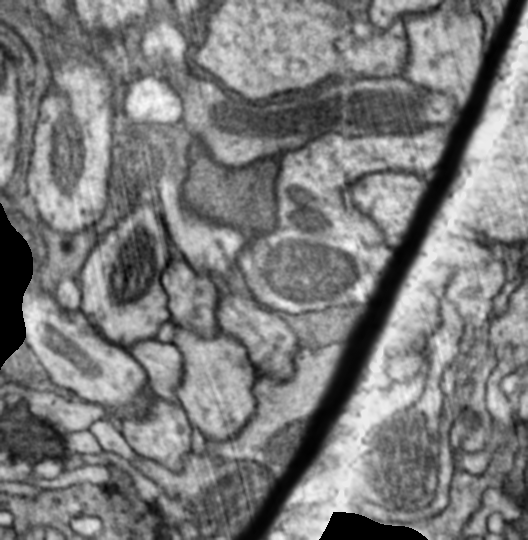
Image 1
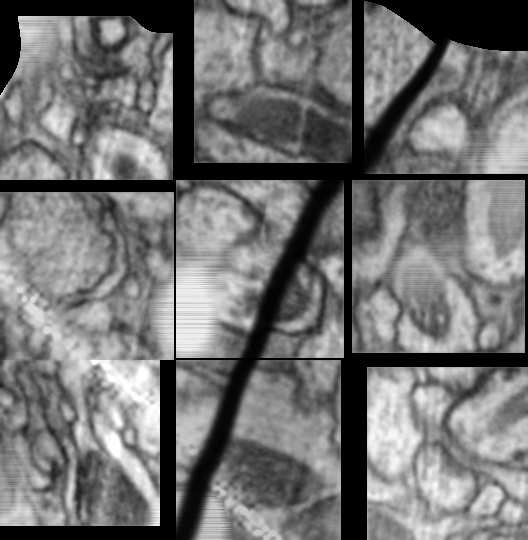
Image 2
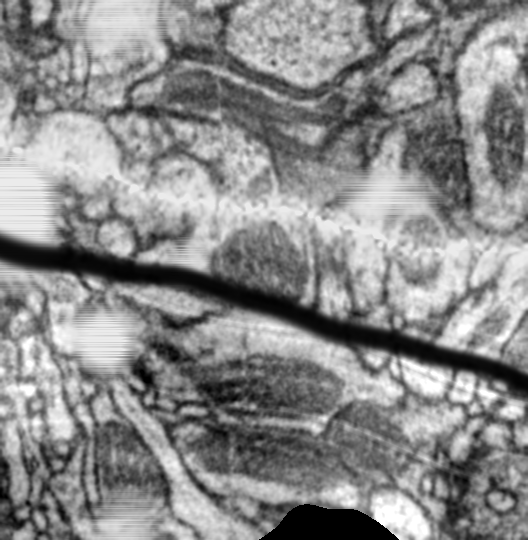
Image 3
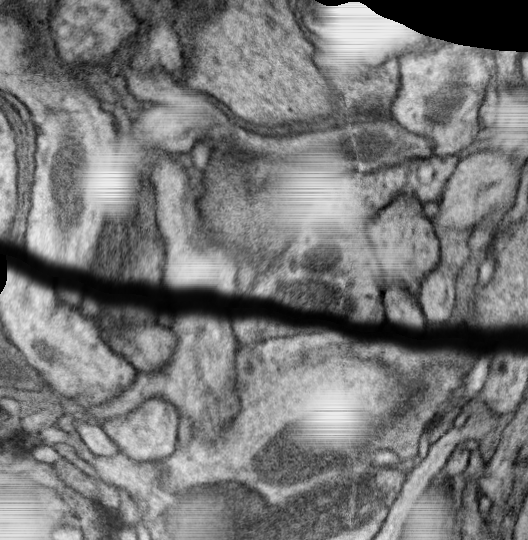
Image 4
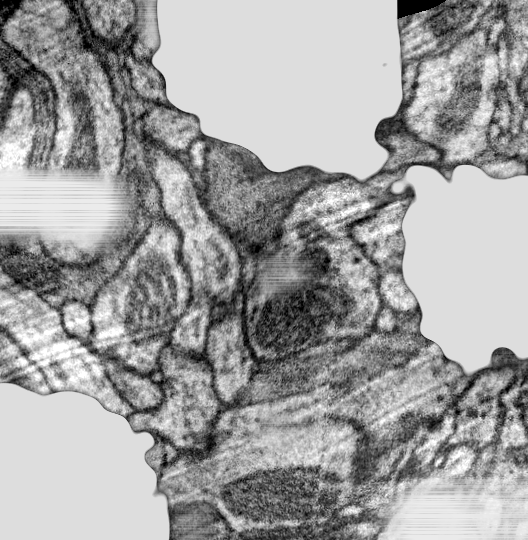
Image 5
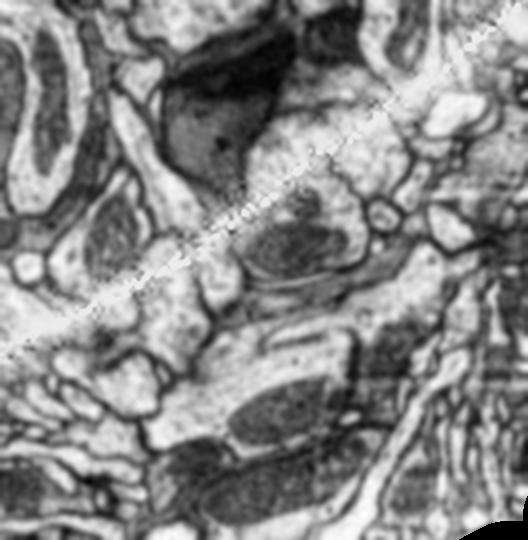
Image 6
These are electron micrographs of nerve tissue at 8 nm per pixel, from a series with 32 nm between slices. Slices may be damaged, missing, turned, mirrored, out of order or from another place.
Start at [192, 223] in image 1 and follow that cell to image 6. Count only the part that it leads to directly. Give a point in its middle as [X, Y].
[173, 202]

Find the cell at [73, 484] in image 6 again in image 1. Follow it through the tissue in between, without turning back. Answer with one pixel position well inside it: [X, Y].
[47, 470]

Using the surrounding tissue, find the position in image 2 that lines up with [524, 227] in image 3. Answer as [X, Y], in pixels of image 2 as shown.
[520, 282]

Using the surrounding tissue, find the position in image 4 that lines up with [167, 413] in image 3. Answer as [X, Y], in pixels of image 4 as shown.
[406, 462]

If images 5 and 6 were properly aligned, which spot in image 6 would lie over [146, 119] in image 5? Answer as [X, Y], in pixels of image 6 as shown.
[112, 75]

